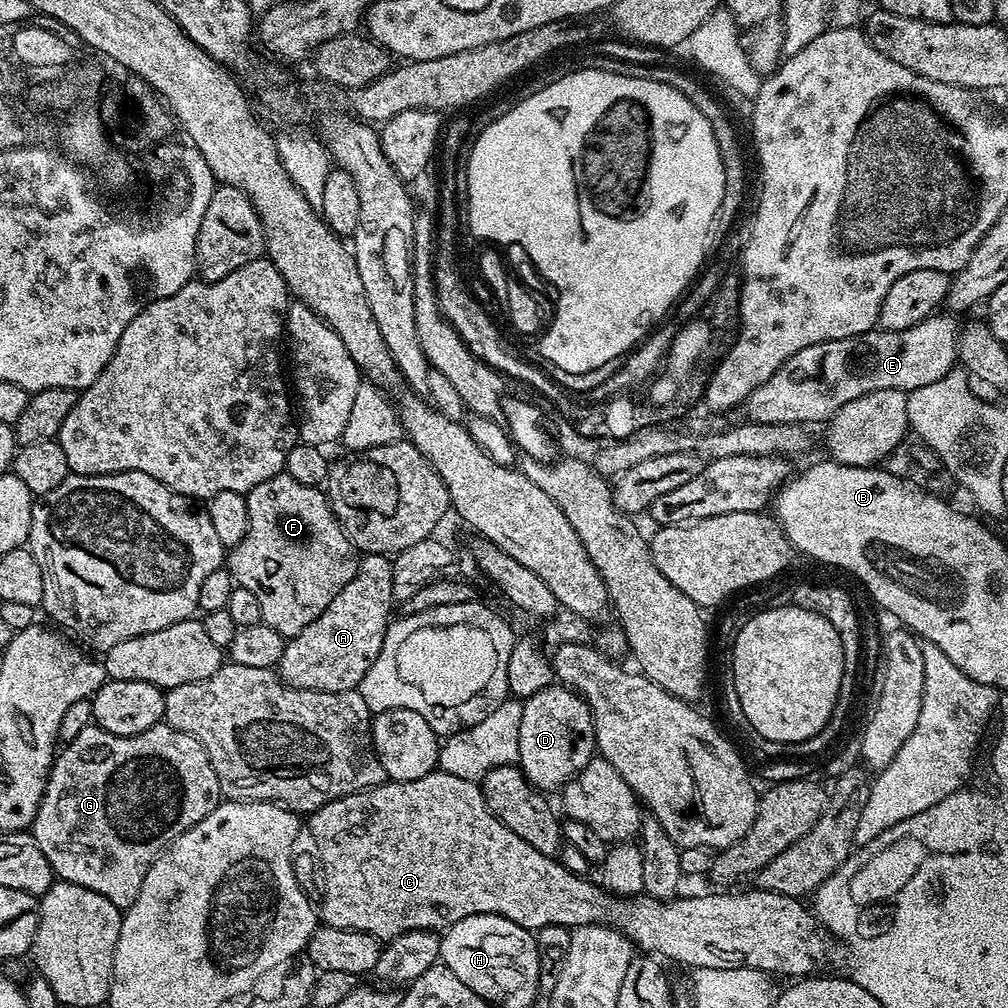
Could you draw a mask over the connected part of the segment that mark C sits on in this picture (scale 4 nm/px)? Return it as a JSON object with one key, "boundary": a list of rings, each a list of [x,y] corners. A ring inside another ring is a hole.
{"boundary":[[[439,770],[413,780],[388,780],[376,788],[368,788],[364,792],[355,792],[349,796],[326,802],[317,812],[311,813],[307,817],[306,832],[312,835],[312,840],[316,843],[316,852],[320,855],[321,862],[324,863],[324,901],[318,904],[319,919],[329,928],[358,930],[375,936],[381,942],[393,940],[395,936],[401,936],[413,930],[426,930],[427,932],[443,930],[450,927],[454,922],[462,922],[462,918],[470,918],[474,914],[494,914],[502,918],[510,918],[510,922],[522,926],[525,930],[542,930],[546,926],[562,926],[571,930],[587,924],[609,924],[612,928],[619,930],[625,938],[632,941],[641,953],[655,954],[660,958],[669,956],[670,959],[685,964],[688,970],[698,968],[753,968],[759,972],[767,972],[776,978],[781,978],[780,976],[808,978],[819,973],[816,971],[823,966],[824,959],[828,956],[828,943],[830,943],[828,933],[825,932],[815,915],[809,909],[807,912],[800,905],[803,903],[795,896],[774,894],[763,890],[751,890],[752,892],[716,890],[713,896],[681,895],[679,898],[673,898],[669,901],[659,900],[647,894],[613,896],[612,893],[604,891],[595,879],[579,876],[566,870],[566,866],[560,863],[559,859],[534,850],[534,846],[530,846],[530,842],[522,842],[522,838],[518,838],[518,834],[514,834],[514,830],[507,828],[488,809],[481,785],[477,781],[458,778],[454,774],[446,774]]]}

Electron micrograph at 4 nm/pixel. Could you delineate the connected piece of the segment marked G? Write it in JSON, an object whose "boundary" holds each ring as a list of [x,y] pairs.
{"boundary":[[[93,722],[86,726],[86,730],[82,730],[82,734],[78,734],[78,738],[67,741],[55,753],[52,769],[48,771],[48,787],[44,789],[42,802],[38,806],[38,814],[34,814],[30,831],[34,842],[38,842],[38,850],[46,854],[46,862],[50,862],[53,873],[63,883],[86,886],[86,890],[94,890],[94,894],[102,894],[102,898],[110,898],[110,902],[114,902],[116,908],[126,910],[134,902],[134,898],[138,898],[138,890],[142,890],[142,878],[146,878],[146,870],[156,861],[157,856],[186,830],[202,822],[202,818],[206,818],[206,814],[213,812],[221,802],[218,774],[214,774],[214,766],[202,742],[198,742],[198,738],[177,728],[171,728],[169,724],[163,722],[150,726],[150,730],[142,730],[142,734],[133,736],[110,734]]]}

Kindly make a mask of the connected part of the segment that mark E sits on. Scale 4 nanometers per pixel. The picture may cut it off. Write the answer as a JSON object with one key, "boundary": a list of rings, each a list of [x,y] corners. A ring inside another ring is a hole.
{"boundary":[[[952,314],[927,316],[910,330],[873,330],[850,338],[838,338],[798,350],[762,386],[749,394],[742,405],[747,419],[754,423],[792,423],[811,426],[831,420],[846,402],[862,398],[874,390],[913,392],[918,386],[938,382],[957,367],[956,347],[961,325]]]}

